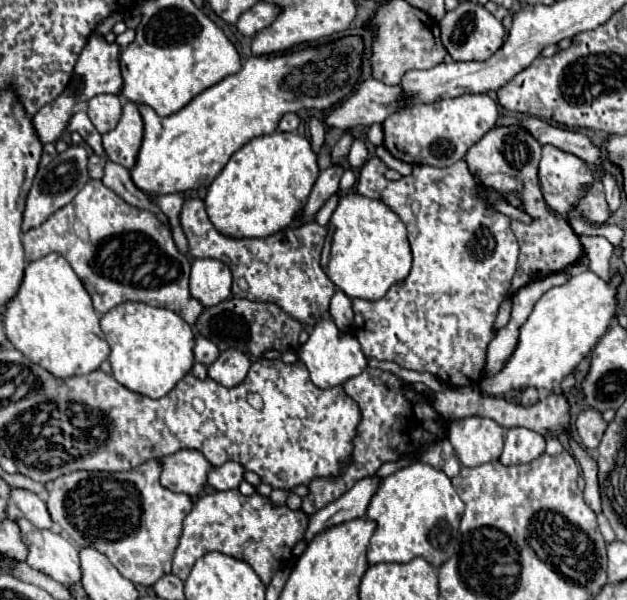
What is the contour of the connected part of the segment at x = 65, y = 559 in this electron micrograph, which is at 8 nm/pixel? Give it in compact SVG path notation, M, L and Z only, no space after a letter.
M20 517L18 521L22 543L28 547L26 563L50 575L58 583L78 583L80 581L80 563L78 563L78 547L64 539L62 535L38 529L28 519Z

